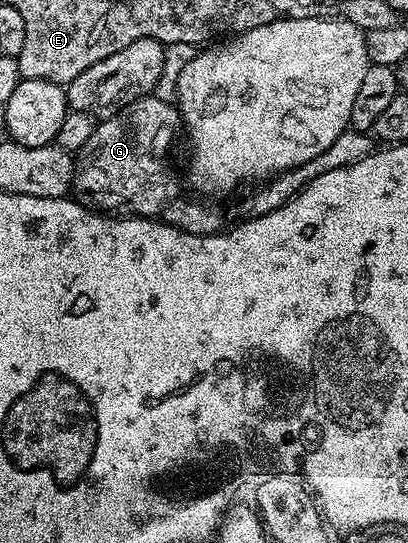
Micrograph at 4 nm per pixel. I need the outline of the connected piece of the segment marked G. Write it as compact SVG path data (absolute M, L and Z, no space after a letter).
M133 98L105 118L108 118L105 122L97 121L90 140L86 140L75 159L71 188L75 201L109 216L163 220L194 236L223 231L233 221L230 211L193 196L185 183L176 182L168 171L164 161L176 138L176 129L179 131L182 126L180 111L169 99Z

